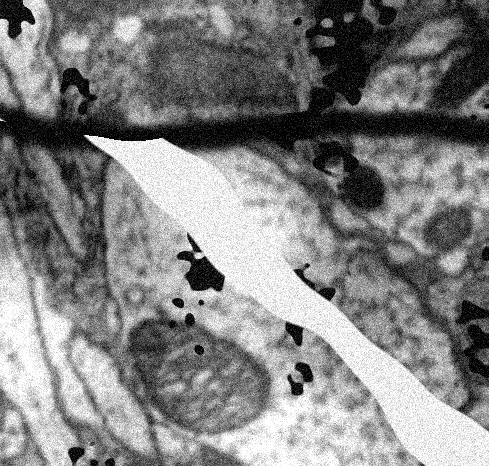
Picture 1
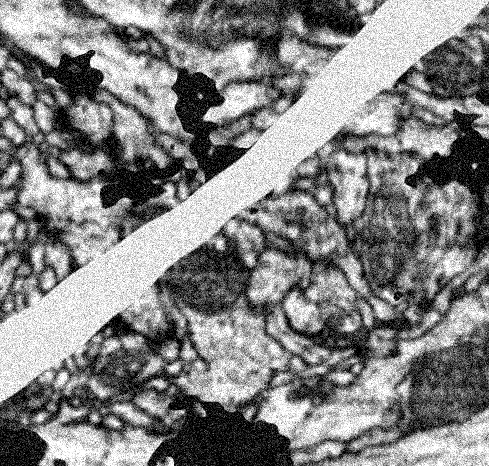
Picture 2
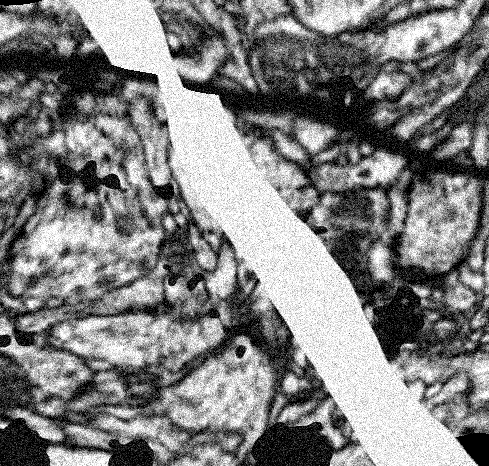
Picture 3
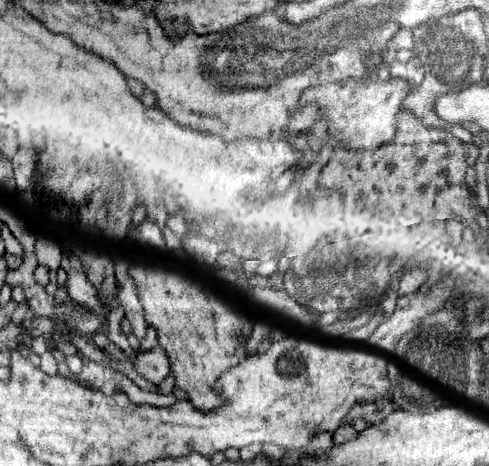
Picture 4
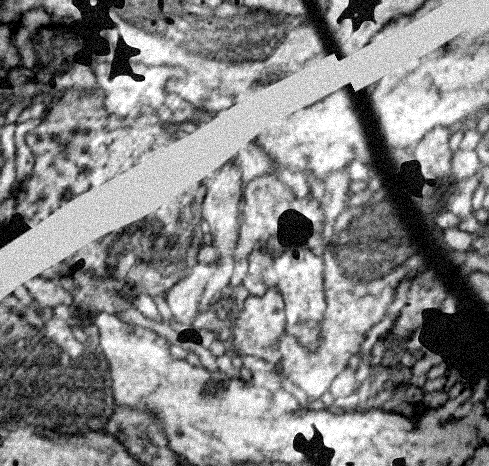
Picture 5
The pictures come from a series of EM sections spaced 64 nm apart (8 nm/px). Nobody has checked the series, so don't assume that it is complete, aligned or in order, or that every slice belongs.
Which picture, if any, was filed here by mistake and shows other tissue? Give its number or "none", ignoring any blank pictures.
1

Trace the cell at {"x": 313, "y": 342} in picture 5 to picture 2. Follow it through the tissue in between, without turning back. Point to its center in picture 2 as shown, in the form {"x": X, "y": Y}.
{"x": 269, "y": 284}

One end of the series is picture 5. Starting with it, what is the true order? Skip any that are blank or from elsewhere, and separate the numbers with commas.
5, 4, 2, 3

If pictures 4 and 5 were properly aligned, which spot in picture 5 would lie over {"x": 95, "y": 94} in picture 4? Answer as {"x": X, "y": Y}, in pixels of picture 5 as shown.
{"x": 407, "y": 85}

